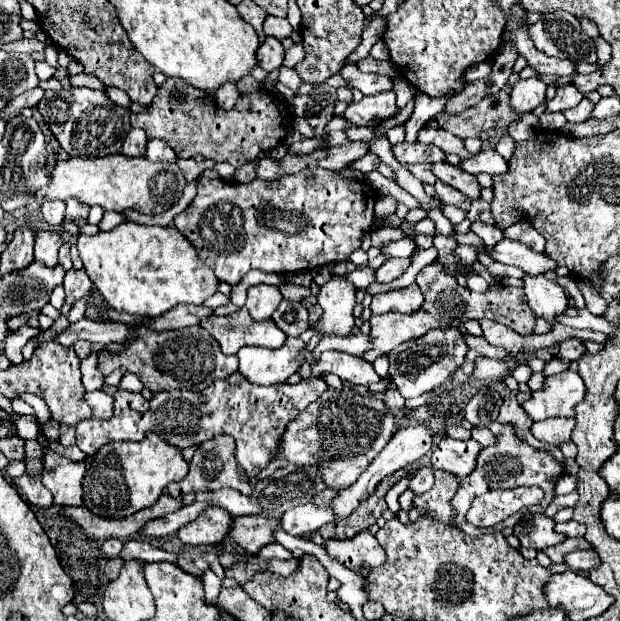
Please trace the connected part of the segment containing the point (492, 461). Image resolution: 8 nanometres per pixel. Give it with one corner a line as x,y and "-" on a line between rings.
505,425
505,427
501,429
501,433
497,435
497,445
485,447
485,449
479,453
479,461
477,461
475,471
473,471
471,475
467,475
465,479
461,479
459,493
457,493
457,495
453,497
453,501
451,501
451,505
457,509
457,517
455,517
455,521
451,521
451,525
459,525
459,527
463,529
463,533
475,535
475,537
479,537
479,535
483,535
483,533
501,531
503,527
513,527
513,525
517,523
519,515
515,515
515,517
511,517
511,519
507,519
507,521
503,521
503,523
497,523
497,525
493,525
493,527
485,527
485,529
473,527
471,523
467,523
465,515
467,515
467,511
469,511
469,507
471,507
471,501
473,501
475,497
479,497
481,493
487,493
487,491
493,491
493,489
515,489
515,487
521,487
521,485
535,485
535,487
541,487
541,489
543,489
545,497
543,497
543,501
535,507
537,513
543,513
543,511
547,509
547,505
553,501
553,497
555,497
553,489
555,489
555,483
559,481
561,475
563,475
563,467
555,461
555,457
553,457
551,453
529,447
527,443
523,443
523,441
515,435
515,429
511,429
511,427

